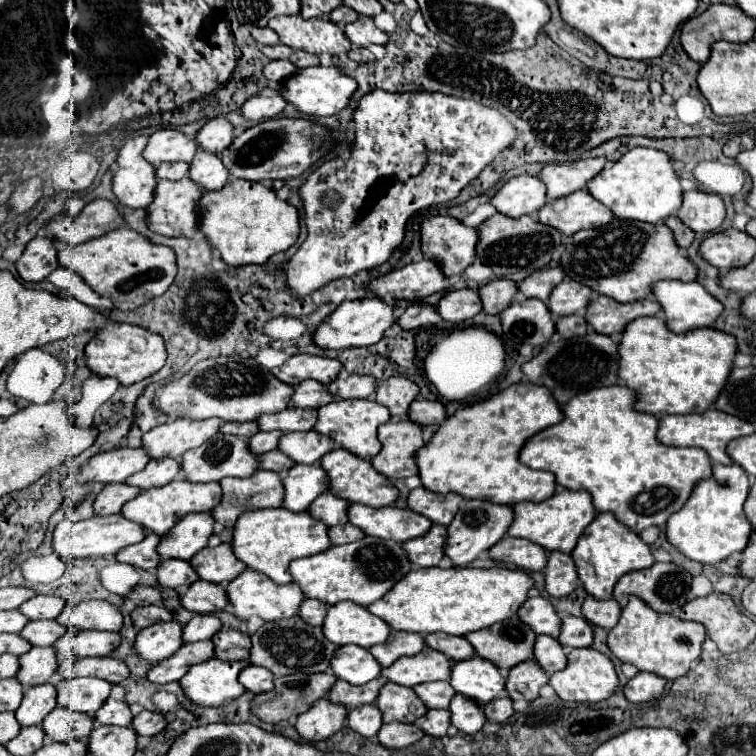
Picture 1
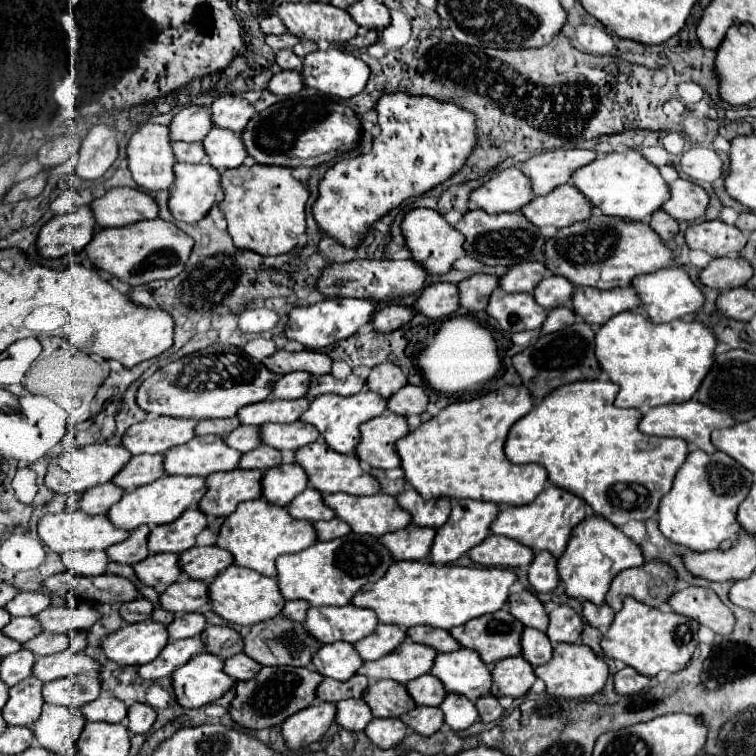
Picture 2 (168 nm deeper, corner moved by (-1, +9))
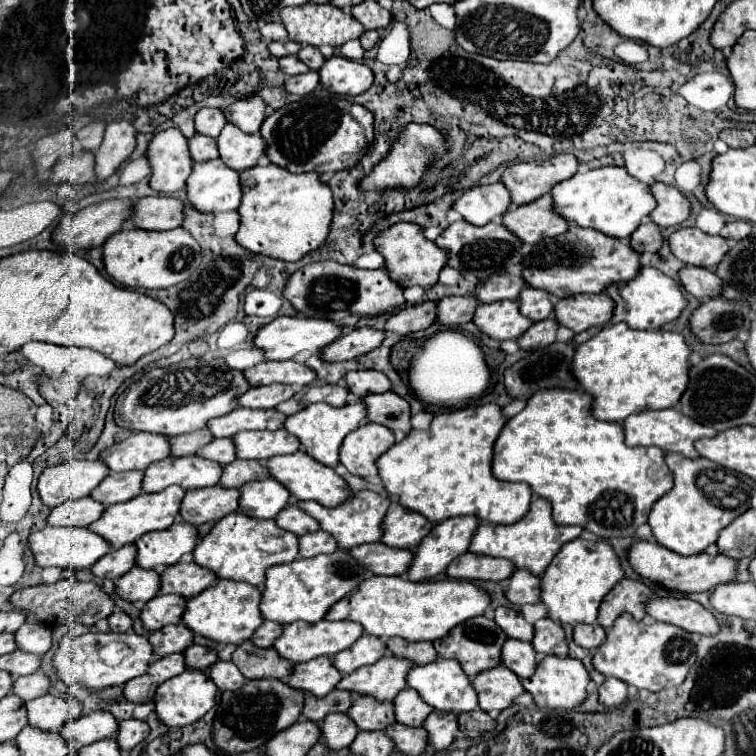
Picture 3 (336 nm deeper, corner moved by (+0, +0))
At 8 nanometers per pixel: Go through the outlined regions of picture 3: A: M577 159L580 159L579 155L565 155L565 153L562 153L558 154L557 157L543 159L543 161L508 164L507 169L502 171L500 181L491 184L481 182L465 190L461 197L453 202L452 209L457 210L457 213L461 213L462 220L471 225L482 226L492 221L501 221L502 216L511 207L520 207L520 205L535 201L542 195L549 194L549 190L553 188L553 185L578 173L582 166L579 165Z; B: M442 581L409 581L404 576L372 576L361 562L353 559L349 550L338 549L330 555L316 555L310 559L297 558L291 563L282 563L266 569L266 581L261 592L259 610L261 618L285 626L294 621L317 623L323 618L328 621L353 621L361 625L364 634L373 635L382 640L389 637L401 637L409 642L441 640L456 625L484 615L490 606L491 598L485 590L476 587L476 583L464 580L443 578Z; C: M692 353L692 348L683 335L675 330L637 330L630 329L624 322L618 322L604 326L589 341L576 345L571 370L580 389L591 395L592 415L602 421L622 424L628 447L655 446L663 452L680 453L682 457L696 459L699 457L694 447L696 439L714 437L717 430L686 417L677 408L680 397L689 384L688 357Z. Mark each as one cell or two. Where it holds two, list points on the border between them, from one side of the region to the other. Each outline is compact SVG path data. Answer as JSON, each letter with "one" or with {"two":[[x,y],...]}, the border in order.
{"A":{"two":[[500,182],[507,189],[512,206]]},"B":{"two":[[372,576],[363,580],[347,595],[337,600],[324,614],[324,618]]},"C":{"two":[[676,407],[669,406],[667,408],[635,412],[622,423]]}}

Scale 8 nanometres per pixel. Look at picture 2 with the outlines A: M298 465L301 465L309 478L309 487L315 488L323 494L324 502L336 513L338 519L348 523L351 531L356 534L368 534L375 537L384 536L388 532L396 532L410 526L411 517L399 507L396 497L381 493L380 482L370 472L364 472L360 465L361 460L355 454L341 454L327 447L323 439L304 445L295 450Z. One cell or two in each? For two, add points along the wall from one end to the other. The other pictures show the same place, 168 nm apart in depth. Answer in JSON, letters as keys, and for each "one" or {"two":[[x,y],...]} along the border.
{"A":{"two":[[380,493],[360,496],[334,492],[323,495]]}}

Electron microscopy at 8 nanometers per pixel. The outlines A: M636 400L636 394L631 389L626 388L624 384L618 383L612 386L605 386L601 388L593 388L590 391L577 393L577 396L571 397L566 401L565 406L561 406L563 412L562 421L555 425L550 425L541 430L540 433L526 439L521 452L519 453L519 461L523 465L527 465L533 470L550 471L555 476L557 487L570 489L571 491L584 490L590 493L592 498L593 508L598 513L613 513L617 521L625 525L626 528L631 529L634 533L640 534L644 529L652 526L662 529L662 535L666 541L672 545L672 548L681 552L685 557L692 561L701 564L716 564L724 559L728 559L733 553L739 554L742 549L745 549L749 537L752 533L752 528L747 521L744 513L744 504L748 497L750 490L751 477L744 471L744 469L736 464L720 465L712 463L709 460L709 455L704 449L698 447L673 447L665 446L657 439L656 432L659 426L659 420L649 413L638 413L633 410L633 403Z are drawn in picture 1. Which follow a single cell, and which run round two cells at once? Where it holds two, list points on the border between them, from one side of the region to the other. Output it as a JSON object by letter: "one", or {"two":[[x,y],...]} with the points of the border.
{"A":{"two":[[712,463],[711,474],[692,487],[688,499],[662,527]]}}

